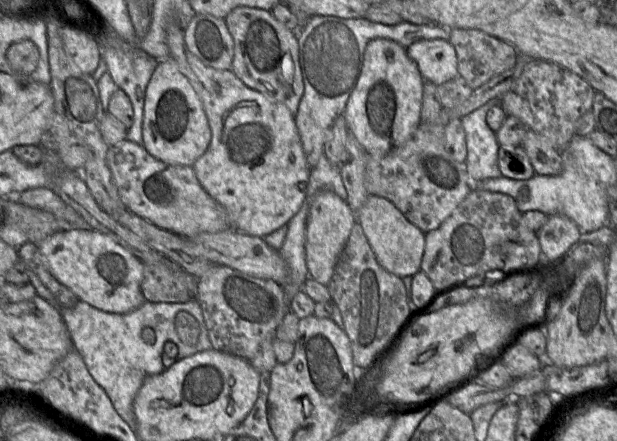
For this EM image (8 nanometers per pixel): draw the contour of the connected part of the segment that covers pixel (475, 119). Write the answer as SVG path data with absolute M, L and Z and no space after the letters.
M491 99L461 118L467 144L465 166L473 182L502 176L498 166L500 145L496 133L486 122L488 110L497 104L500 99Z

